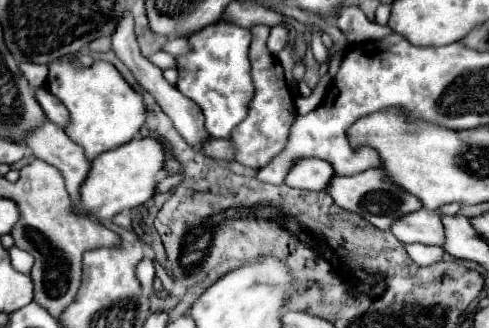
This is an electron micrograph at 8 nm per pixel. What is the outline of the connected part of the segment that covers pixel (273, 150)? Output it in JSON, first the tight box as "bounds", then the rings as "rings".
{"bounds":[232,24,296,168],"rings":[[[256,24],[252,26],[252,44],[250,44],[250,64],[252,64],[252,82],[254,96],[248,104],[248,116],[234,128],[232,140],[236,144],[236,160],[250,168],[264,168],[286,144],[288,128],[296,118],[294,98],[284,78],[284,68],[274,54],[268,52],[266,40],[270,34],[270,26]]]}

